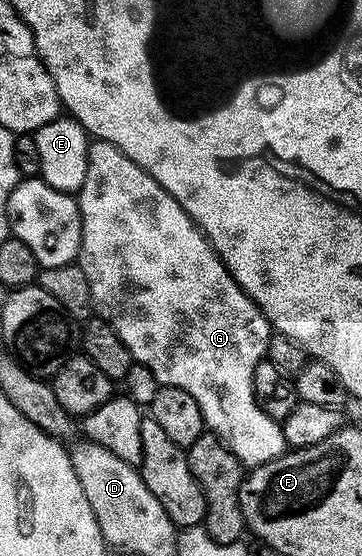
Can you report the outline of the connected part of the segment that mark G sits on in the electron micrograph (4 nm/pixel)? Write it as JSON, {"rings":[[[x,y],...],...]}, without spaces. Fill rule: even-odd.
{"rings":[[[102,142],[91,144],[87,177],[83,183],[83,189],[77,194],[77,199],[79,201],[79,213],[83,215],[81,256],[82,259],[87,259],[82,267],[85,270],[85,278],[89,278],[91,299],[98,315],[102,319],[108,320],[111,323],[112,330],[121,338],[121,342],[125,342],[132,361],[136,364],[149,366],[149,370],[153,370],[153,374],[159,380],[160,385],[180,388],[185,390],[185,394],[192,396],[197,402],[197,406],[201,406],[204,425],[230,448],[232,454],[239,459],[240,464],[254,466],[264,464],[280,456],[287,448],[280,421],[269,418],[269,414],[265,414],[265,410],[261,410],[261,406],[257,406],[253,394],[253,370],[257,370],[257,366],[267,355],[269,338],[273,335],[273,329],[268,320],[264,318],[263,311],[243,293],[241,286],[237,286],[237,282],[231,277],[226,266],[223,265],[223,259],[220,258],[215,248],[209,243],[201,243],[204,235],[203,231],[199,229],[199,225],[144,168],[134,164],[120,148],[114,148],[112,144]],[[95,192],[99,192],[99,212],[95,209]]]}

